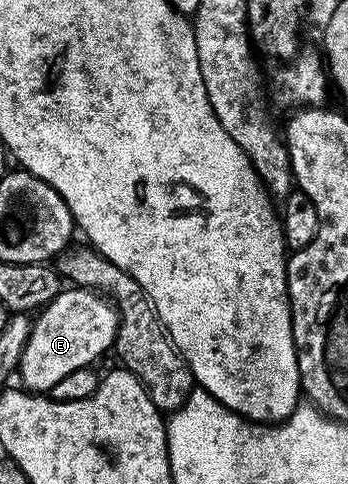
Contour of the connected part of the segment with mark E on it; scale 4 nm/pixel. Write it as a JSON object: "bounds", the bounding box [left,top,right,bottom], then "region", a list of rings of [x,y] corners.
{"bounds":[19,285,117,393],"region":[[[81,285],[74,286],[72,289],[74,291],[69,291],[69,289],[60,291],[46,307],[40,308],[36,316],[38,319],[32,320],[33,328],[21,354],[19,383],[22,388],[34,393],[52,392],[52,387],[59,386],[68,375],[83,370],[88,363],[95,362],[108,347],[110,350],[114,346],[117,338],[117,312],[112,302],[106,301],[98,292]]]}

